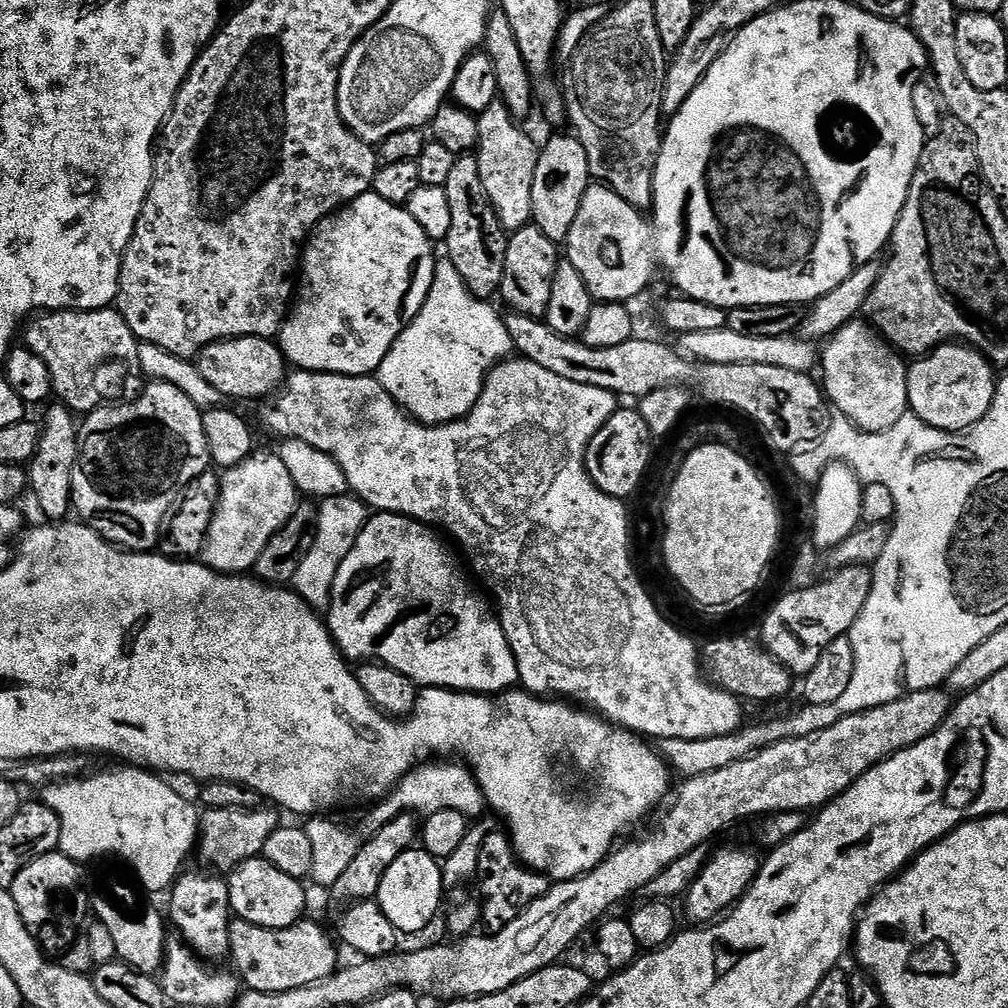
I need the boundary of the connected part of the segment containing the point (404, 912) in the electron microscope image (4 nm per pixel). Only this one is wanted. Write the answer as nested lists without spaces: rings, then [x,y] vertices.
[[[413,846],[400,855],[390,870],[386,870],[386,878],[382,878],[382,886],[377,890],[375,899],[382,906],[386,918],[394,922],[400,933],[420,932],[435,918],[440,899],[446,895],[441,867],[441,861]]]

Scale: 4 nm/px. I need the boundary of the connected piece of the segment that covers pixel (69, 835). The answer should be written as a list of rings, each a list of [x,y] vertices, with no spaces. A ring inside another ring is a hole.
[[[124,766],[121,769],[121,772],[100,772],[97,776],[88,774],[83,778],[64,780],[43,789],[43,804],[50,806],[50,810],[58,814],[58,822],[62,822],[59,851],[77,862],[92,860],[95,856],[121,856],[128,863],[125,865],[135,872],[137,880],[143,884],[145,893],[167,893],[181,875],[185,867],[184,859],[191,852],[193,855],[197,847],[201,813],[196,812],[195,803],[192,805],[182,793],[175,792],[164,781],[167,779],[157,773],[135,766]]]

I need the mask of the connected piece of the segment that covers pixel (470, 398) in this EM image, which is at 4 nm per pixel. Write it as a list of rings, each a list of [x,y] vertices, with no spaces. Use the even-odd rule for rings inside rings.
[[[447,258],[437,259],[434,282],[430,286],[430,294],[426,294],[426,302],[422,302],[422,310],[418,310],[402,334],[398,334],[394,346],[390,346],[378,369],[380,384],[413,420],[419,420],[422,424],[449,424],[460,420],[470,412],[482,394],[484,379],[489,372],[513,355],[504,316],[496,313],[494,305],[470,294],[466,282],[462,282],[462,274],[454,270],[454,262]]]

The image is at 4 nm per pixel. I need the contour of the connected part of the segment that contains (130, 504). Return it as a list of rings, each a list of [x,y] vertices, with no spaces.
[[[152,382],[147,386],[149,388],[137,400],[132,400],[129,404],[112,402],[107,406],[101,406],[87,413],[78,428],[80,453],[74,466],[74,486],[72,487],[72,507],[75,515],[80,515],[77,517],[89,528],[94,529],[103,540],[107,540],[109,544],[115,544],[117,548],[129,552],[152,552],[155,549],[155,544],[157,547],[161,543],[166,521],[169,519],[178,497],[190,482],[194,482],[194,478],[198,478],[204,472],[209,471],[210,468],[208,443],[206,442],[206,430],[204,429],[204,412],[201,408],[194,406],[194,402],[190,402],[190,398],[186,398],[186,394],[182,394],[182,390],[178,390],[178,386],[170,386],[159,382]]]

